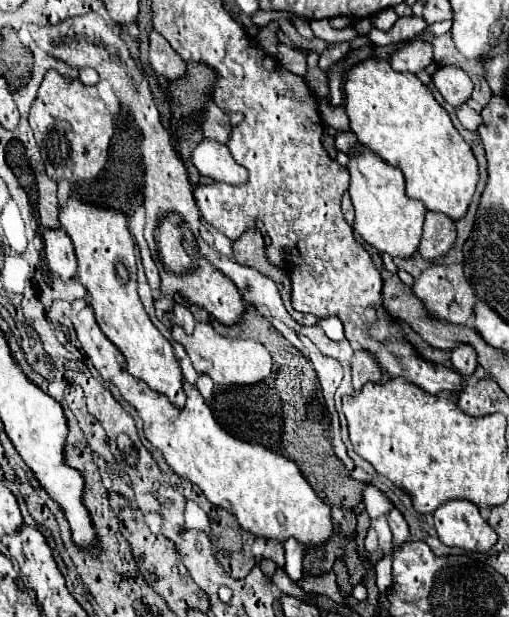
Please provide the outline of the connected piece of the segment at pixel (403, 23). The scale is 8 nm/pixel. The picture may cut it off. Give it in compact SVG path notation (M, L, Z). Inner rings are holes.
M403 16L403 18L399 18L399 20L395 22L395 26L393 26L391 30L387 30L387 32L377 30L377 28L369 30L367 38L369 38L373 44L377 44L377 46L389 46L389 44L399 44L399 42L411 40L411 38L419 36L425 28L427 28L427 22L425 22L423 18L419 18L419 16L411 16L411 18Z

